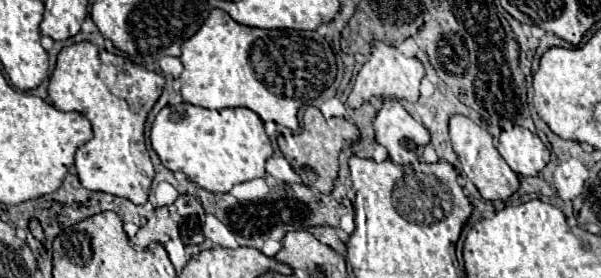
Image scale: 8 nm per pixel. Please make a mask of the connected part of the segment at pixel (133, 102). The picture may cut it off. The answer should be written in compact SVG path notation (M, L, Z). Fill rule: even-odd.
M78 42L68 48L64 48L58 54L56 68L50 76L48 84L48 94L52 98L52 104L56 110L62 112L80 112L84 114L94 130L94 138L86 142L84 146L78 148L76 152L76 170L80 184L86 190L96 190L96 192L106 192L114 194L120 198L126 198L134 204L146 204L148 194L150 194L150 184L154 178L154 166L150 162L146 144L144 144L144 124L148 118L148 112L160 98L164 88L164 76L150 72L142 66L132 64L126 56L106 52L104 48L92 44L92 42Z

